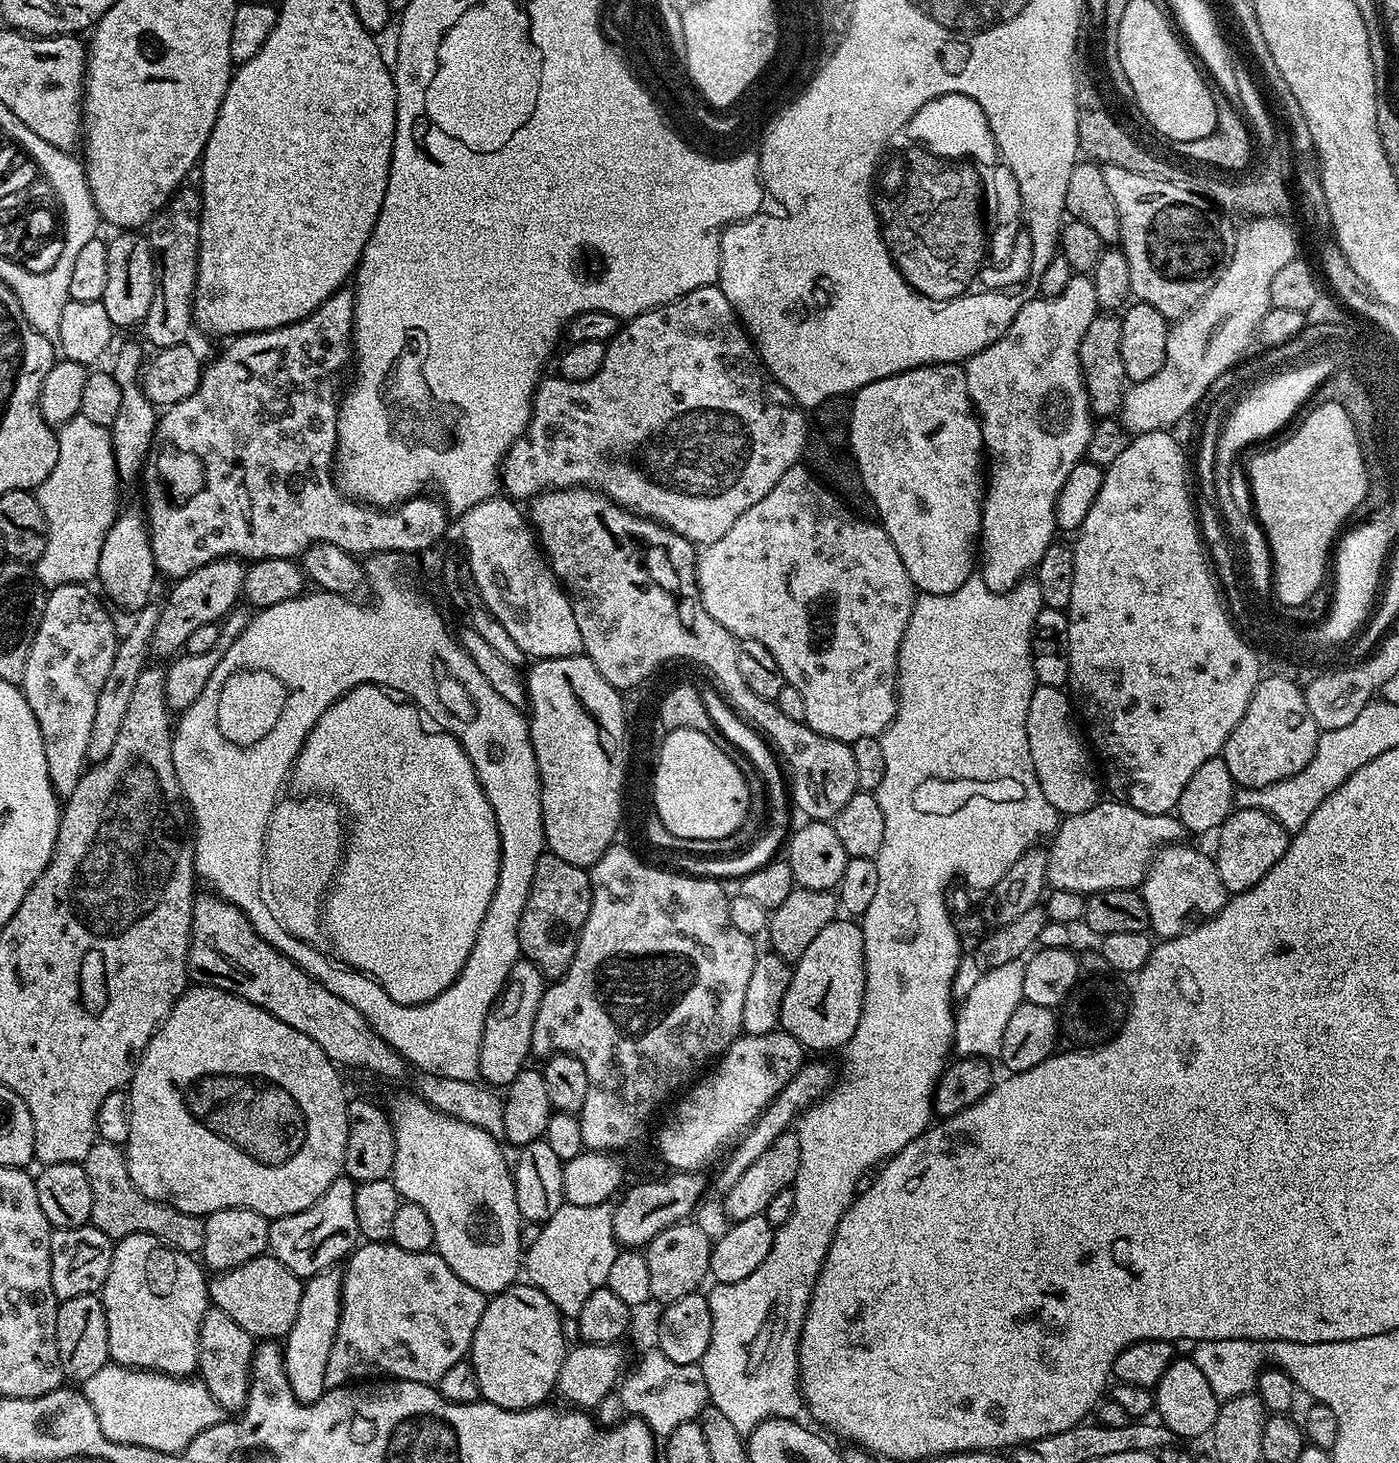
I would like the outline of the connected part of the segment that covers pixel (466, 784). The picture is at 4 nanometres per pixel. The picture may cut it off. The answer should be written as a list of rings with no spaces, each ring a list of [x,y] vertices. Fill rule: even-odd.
[[[360,684],[358,687],[350,689],[350,691],[342,698],[338,698],[334,701],[326,710],[326,714],[322,714],[318,718],[318,722],[310,730],[310,734],[306,738],[302,750],[296,755],[296,762],[294,765],[294,780],[296,776],[297,782],[305,788],[303,790],[305,793],[327,794],[329,797],[335,798],[343,806],[343,809],[347,812],[350,820],[350,815],[352,815],[352,820],[356,823],[353,828],[351,825],[350,843],[347,845],[346,851],[343,853],[342,863],[326,893],[326,899],[322,904],[323,931],[326,933],[326,936],[328,932],[329,938],[332,939],[333,946],[336,947],[337,953],[335,952],[335,955],[339,957],[347,967],[354,968],[357,972],[364,972],[372,977],[372,979],[377,980],[382,986],[382,990],[386,990],[386,994],[390,994],[390,998],[394,998],[394,1002],[398,1002],[399,1004],[425,1004],[426,1002],[430,1002],[434,998],[438,998],[438,994],[445,992],[445,990],[456,981],[458,974],[464,969],[464,964],[468,960],[468,955],[474,946],[474,942],[478,938],[478,930],[482,926],[482,918],[486,918],[486,910],[490,906],[490,898],[494,898],[494,890],[498,886],[498,874],[500,873],[500,831],[496,825],[494,810],[490,806],[490,802],[482,790],[480,779],[476,777],[476,767],[470,762],[470,758],[465,754],[464,748],[458,743],[455,736],[443,730],[431,730],[432,732],[427,732],[427,730],[424,729],[423,723],[425,724],[425,721],[422,719],[421,713],[417,711],[411,703],[397,698],[391,691],[385,690],[375,684]],[[360,727],[364,732],[362,738],[354,738],[354,730]]]

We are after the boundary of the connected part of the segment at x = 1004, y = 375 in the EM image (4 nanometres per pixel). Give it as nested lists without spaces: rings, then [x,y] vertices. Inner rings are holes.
[[[1073,274],[1070,278],[1070,286],[1066,286],[1066,290],[1062,290],[1062,294],[1035,299],[1025,299],[1022,310],[1018,310],[1014,322],[1010,322],[1006,334],[1002,334],[1002,338],[998,338],[998,342],[986,346],[986,350],[974,354],[962,364],[966,374],[966,386],[972,399],[972,407],[977,420],[980,421],[984,452],[986,453],[986,491],[984,493],[984,506],[980,509],[978,575],[981,580],[986,582],[986,586],[990,586],[990,590],[1005,594],[1038,566],[1042,554],[1046,554],[1048,547],[1053,544],[1055,536],[1052,535],[1057,535],[1058,532],[1055,518],[1056,499],[1067,482],[1070,472],[1074,470],[1077,463],[1085,459],[1085,452],[1091,440],[1094,425],[1092,406],[1088,402],[1088,387],[1084,385],[1084,373],[1080,366],[1080,347],[1082,346],[1082,338],[1086,334],[1086,326],[1090,326],[1090,322],[1098,314],[1092,277],[1088,274]]]

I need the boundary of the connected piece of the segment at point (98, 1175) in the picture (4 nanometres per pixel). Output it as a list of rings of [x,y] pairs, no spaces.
[[[97,1139],[96,1143],[90,1146],[90,1154],[86,1154],[82,1163],[86,1170],[86,1178],[90,1178],[92,1227],[102,1230],[113,1240],[128,1237],[135,1232],[148,1232],[164,1244],[172,1240],[169,1246],[180,1252],[203,1253],[206,1238],[204,1220],[198,1216],[179,1212],[169,1204],[159,1204],[156,1200],[143,1196],[128,1176],[128,1160],[121,1145]]]

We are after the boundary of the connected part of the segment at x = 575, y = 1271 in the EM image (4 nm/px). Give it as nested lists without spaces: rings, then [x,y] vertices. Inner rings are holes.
[[[611,1201],[598,1206],[574,1206],[565,1202],[544,1222],[541,1236],[525,1251],[527,1281],[542,1290],[563,1317],[574,1318],[590,1294],[607,1285],[611,1263],[618,1251],[613,1234],[614,1208]]]

